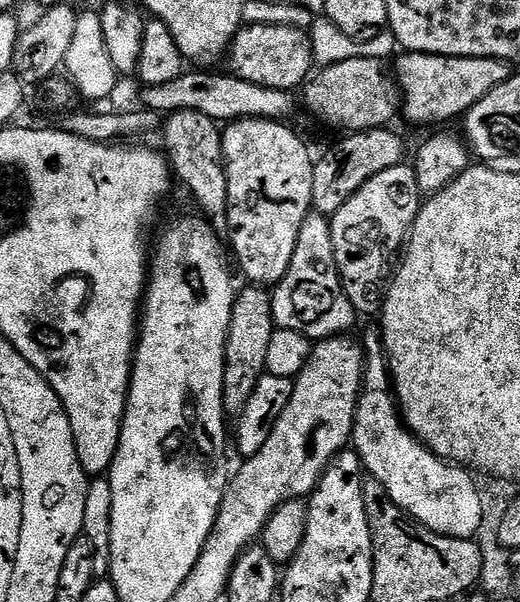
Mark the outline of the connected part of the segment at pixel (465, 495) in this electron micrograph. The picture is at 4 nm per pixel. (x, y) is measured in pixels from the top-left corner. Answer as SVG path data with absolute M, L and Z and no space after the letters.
M360 394L359 405L355 409L353 450L359 455L366 474L370 478L372 475L380 483L376 484L382 488L387 498L395 502L400 511L422 530L431 531L435 535L444 535L447 539L475 539L479 526L483 523L485 508L480 505L479 499L475 499L471 483L467 483L467 479L463 479L459 471L447 471L447 467L440 467L431 456L420 451L415 443L411 443L404 424L397 418L396 400L390 394L387 395Z

